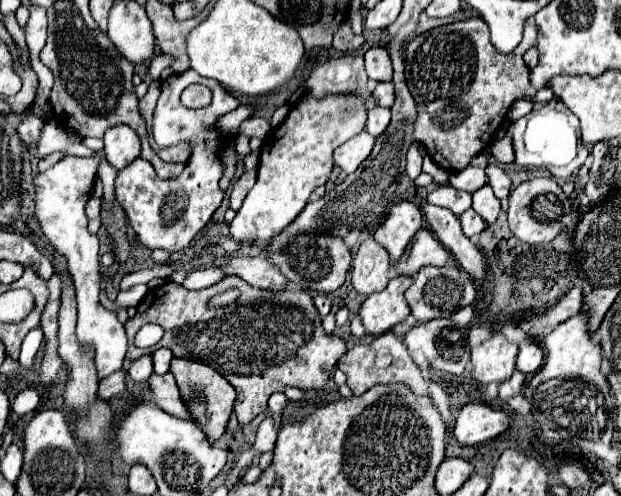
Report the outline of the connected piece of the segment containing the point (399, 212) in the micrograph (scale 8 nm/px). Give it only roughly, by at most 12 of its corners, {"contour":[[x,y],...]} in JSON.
{"contour":[[410,201],[390,209],[374,239],[396,263],[420,227]]}

